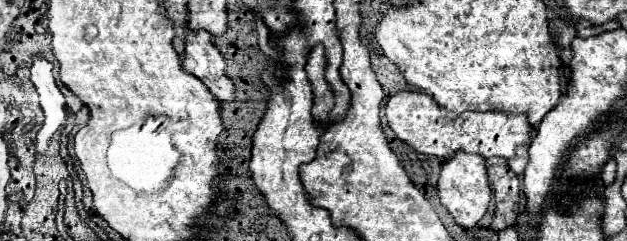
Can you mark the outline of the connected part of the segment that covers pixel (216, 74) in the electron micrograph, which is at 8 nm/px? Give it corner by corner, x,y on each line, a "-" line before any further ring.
186,32
186,52
182,58
182,68
202,80
218,102
236,100
234,82
226,76
226,60
214,48
208,32

